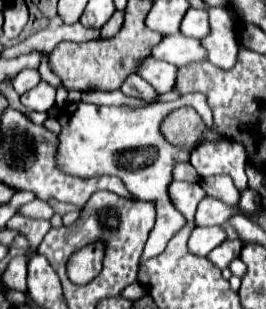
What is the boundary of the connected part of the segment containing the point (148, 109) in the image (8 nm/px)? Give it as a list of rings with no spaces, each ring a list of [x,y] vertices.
[[[191,93],[183,95],[173,103],[151,103],[145,107],[97,107],[91,103],[69,103],[69,111],[59,111],[57,121],[61,123],[59,133],[59,149],[57,149],[57,165],[61,171],[75,175],[75,177],[99,177],[99,175],[117,175],[125,187],[143,201],[155,201],[156,222],[149,239],[145,243],[141,263],[161,254],[167,241],[185,225],[185,217],[171,205],[169,201],[169,185],[173,181],[173,167],[175,163],[187,163],[191,149],[185,147],[171,147],[161,133],[163,119],[179,107],[193,107],[199,117],[203,119],[207,131],[203,135],[203,143],[207,141],[223,141],[211,129],[213,115],[205,95]]]

